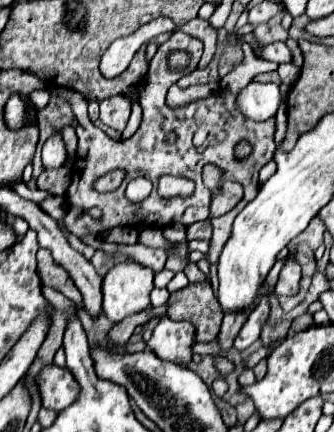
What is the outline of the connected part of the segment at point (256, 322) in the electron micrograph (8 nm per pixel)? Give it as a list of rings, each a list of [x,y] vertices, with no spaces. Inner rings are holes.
[[[267,290],[267,292],[259,298],[255,310],[249,314],[249,318],[247,318],[247,322],[243,324],[239,336],[235,338],[234,347],[237,349],[243,351],[251,346],[255,340],[259,340],[261,328],[263,328],[263,324],[267,322],[269,312],[271,312],[271,306],[269,306],[269,298],[271,298],[271,294],[273,294],[273,290]]]

